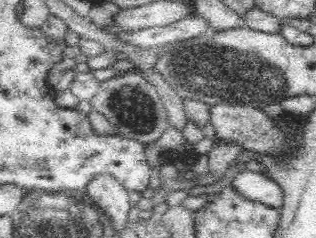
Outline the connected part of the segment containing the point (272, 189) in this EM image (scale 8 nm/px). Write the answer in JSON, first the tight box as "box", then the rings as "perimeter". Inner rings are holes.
{"box":[229,169,283,210],"perimeter":[[[241,169],[233,173],[229,183],[235,185],[239,194],[247,200],[265,204],[279,210],[283,206],[283,191],[279,184],[263,173]]]}

